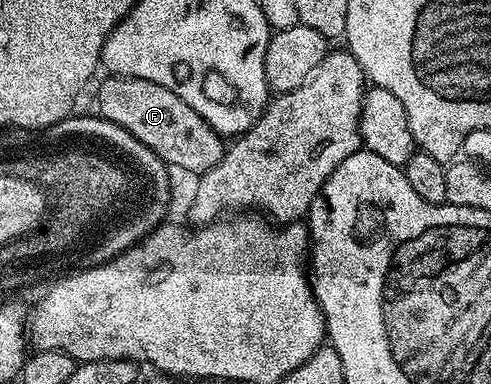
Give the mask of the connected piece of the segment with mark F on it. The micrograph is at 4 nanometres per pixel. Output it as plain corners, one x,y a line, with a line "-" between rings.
106,76
102,87
98,90
97,113
112,124
120,124
120,128
132,132
132,136
136,136
136,140
148,144
148,148
152,148
152,152
156,152
156,156
163,158
167,167
173,168
175,171
177,171
176,169
187,170
191,176
197,176
210,170
222,159
224,153
223,135
217,134
200,116
200,112
188,108
188,104
184,104
184,100
180,100
180,96
176,96
176,92
172,92
160,84
152,84
152,80

